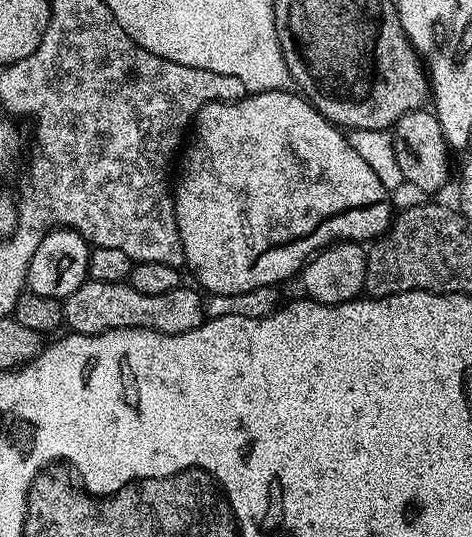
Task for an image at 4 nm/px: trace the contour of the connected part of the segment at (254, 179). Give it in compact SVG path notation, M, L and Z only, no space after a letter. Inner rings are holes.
M259 90L247 93L236 102L204 104L194 117L192 133L188 145L181 151L180 162L181 158L182 171L179 174L177 171L172 193L186 257L184 266L194 273L197 285L210 294L243 294L265 286L277 287L278 282L288 281L293 274L295 277L313 254L330 243L366 244L384 233L383 227L350 223L353 210L374 206L388 198L380 176L364 164L349 137L311 106L301 93Z

